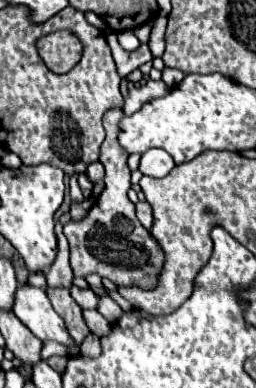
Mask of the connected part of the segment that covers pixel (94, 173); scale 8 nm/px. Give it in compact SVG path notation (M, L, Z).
M100 162L90 164L90 166L88 166L88 170L86 170L86 176L88 176L88 180L90 180L92 184L96 184L96 182L104 180L104 166L102 166Z

